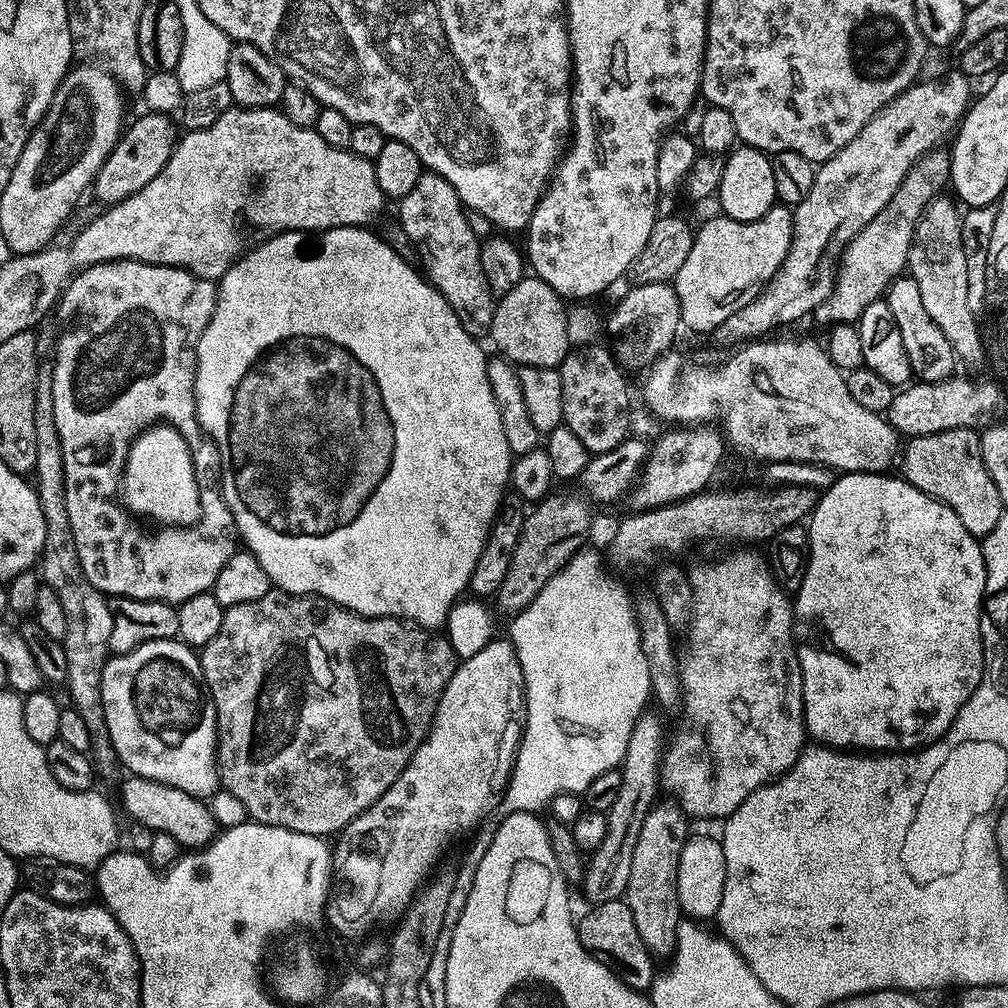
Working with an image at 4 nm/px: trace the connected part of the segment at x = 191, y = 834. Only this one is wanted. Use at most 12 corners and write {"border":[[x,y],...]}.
{"border":[[129,775],[124,808],[149,833],[199,850],[218,832],[201,797]]}

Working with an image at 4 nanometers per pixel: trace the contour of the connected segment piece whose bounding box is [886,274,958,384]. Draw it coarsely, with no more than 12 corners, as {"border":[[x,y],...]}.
{"border":[[901,274],[886,299],[913,377],[947,380],[958,361],[926,314],[918,282]]}

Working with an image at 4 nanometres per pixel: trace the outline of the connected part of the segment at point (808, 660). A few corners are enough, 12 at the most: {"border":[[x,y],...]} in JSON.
{"border":[[849,472],[806,527],[807,735],[944,735],[988,571],[950,506]]}

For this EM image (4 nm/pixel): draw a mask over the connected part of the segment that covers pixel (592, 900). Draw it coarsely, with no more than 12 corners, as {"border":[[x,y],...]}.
{"border":[[641,714],[606,813],[606,838],[587,857],[589,905],[628,891],[630,862],[657,803],[666,728]]}

